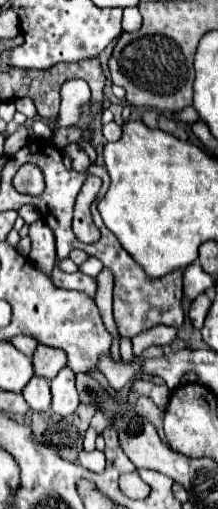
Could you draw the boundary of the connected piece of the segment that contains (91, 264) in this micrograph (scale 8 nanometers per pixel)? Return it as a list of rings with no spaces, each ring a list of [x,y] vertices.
[[[89,257],[85,263],[79,265],[79,271],[85,273],[85,275],[89,275],[89,277],[97,277],[97,275],[101,273],[101,269],[103,269],[103,265],[101,265],[101,261],[95,259],[95,257]]]

